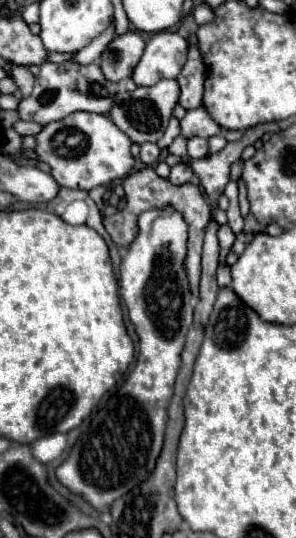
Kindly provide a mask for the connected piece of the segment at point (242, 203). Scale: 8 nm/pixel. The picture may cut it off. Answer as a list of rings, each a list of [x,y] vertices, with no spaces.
[[[240,178],[237,181],[238,188],[239,188],[239,207],[240,207],[240,212],[242,216],[245,218],[250,211],[250,204],[247,199],[247,194],[246,194],[246,187],[242,179]]]

